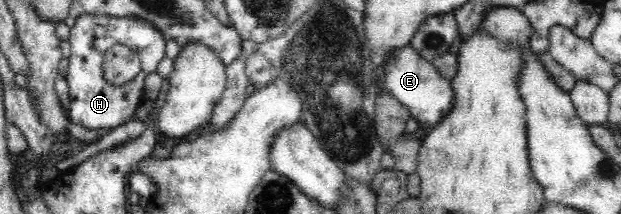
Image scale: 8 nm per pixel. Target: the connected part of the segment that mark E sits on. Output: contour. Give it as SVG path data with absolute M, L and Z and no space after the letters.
M411 45L395 51L385 65L385 89L408 110L410 117L418 122L418 129L424 130L423 138L419 140L420 145L427 133L449 115L455 101L451 82L442 77L433 63L422 59Z

